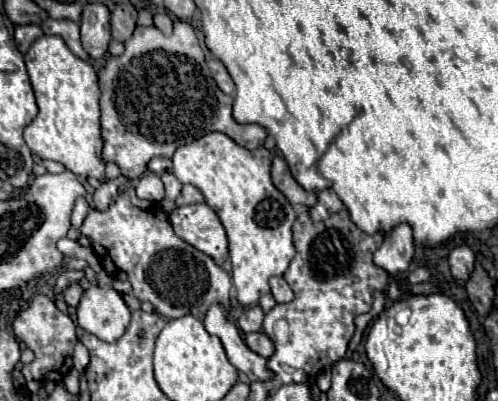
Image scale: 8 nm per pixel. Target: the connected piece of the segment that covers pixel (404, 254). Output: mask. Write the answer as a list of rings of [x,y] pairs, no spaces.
[[[401,223],[391,229],[389,235],[385,235],[383,245],[375,251],[375,265],[387,269],[391,275],[403,273],[409,267],[409,261],[415,253],[415,241],[413,241],[413,227],[407,223]]]

